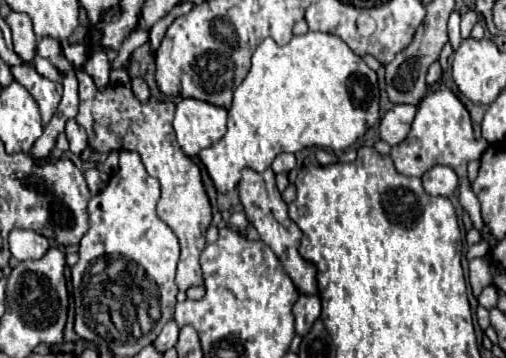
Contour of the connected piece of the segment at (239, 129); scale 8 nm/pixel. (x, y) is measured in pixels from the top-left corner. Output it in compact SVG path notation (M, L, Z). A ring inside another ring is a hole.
M307 32L303 36L293 36L285 46L277 46L273 38L265 38L257 46L251 62L249 74L233 92L227 134L199 152L217 192L231 192L239 182L241 170L247 166L255 172L265 172L271 168L275 156L283 152L299 152L305 148L339 152L350 148L379 120L377 74L363 62L363 58L353 54L339 36Z

